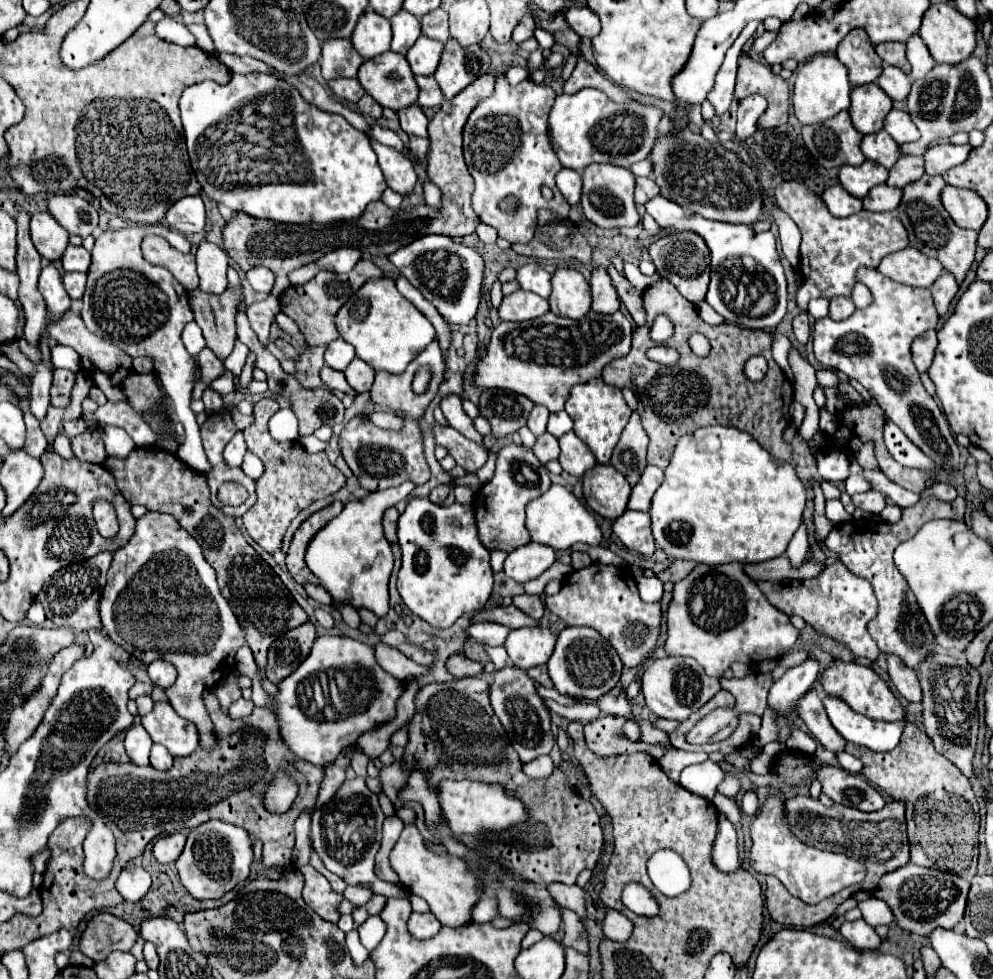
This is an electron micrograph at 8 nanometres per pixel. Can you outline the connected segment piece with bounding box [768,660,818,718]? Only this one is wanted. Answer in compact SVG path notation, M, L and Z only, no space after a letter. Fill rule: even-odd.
M806 660L800 666L792 666L786 674L776 680L768 694L768 706L778 714L788 718L796 710L796 702L810 690L818 676L818 662Z

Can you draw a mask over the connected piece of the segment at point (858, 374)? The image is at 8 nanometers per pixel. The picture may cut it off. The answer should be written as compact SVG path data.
M860 268L858 282L866 284L872 292L872 304L856 310L850 318L834 322L830 318L816 320L814 324L814 356L832 370L844 372L848 378L858 380L880 404L884 414L928 456L936 466L944 468L946 478L960 472L960 450L950 432L944 412L936 400L924 390L920 374L910 358L910 344L928 328L936 328L938 312L934 308L930 290L898 284L878 270Z

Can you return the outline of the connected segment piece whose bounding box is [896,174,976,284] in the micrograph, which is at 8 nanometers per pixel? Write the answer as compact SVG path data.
M924 174L920 180L904 186L902 190L902 202L896 208L896 216L908 230L910 246L918 248L922 254L932 256L942 262L942 266L956 276L956 282L960 284L970 270L974 262L974 252L976 252L976 232L974 230L964 230L956 226L950 218L950 214L944 210L940 202L940 194L944 190L946 182L942 176L928 176Z

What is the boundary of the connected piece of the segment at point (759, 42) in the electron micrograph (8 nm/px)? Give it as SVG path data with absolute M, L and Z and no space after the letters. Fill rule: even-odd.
M780 29L774 32L765 31L762 36L758 36L756 40L754 40L754 44L750 46L750 50L748 50L748 56L750 58L754 58L754 54L760 54L772 40L775 40L778 36L778 33L780 32Z

